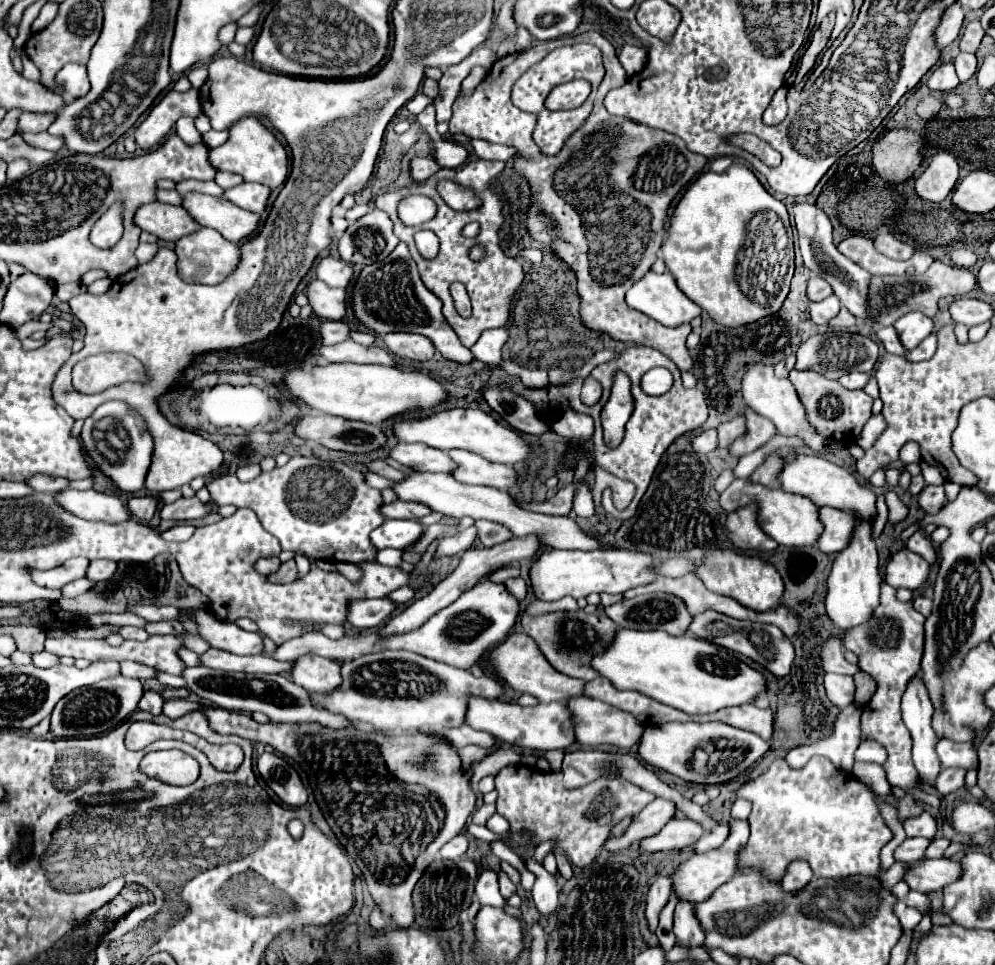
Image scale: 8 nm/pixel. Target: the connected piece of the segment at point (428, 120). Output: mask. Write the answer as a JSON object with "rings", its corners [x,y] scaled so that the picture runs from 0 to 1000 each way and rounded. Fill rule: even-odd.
{"rings":[[[430,108],[430,110],[418,120],[418,124],[420,124],[420,128],[422,128],[430,139],[438,137],[438,114],[436,114],[436,108]]]}

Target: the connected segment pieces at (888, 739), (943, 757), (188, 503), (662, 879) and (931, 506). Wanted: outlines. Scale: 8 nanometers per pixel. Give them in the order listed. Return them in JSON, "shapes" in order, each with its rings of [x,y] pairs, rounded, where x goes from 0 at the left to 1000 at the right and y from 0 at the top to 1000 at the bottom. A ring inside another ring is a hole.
{"shapes":[[[[892,609],[892,613],[886,611],[884,628],[876,634],[874,642],[860,651],[848,653],[846,663],[848,672],[856,674],[862,680],[864,694],[876,701],[880,707],[880,717],[876,719],[874,727],[866,734],[866,765],[874,765],[890,775],[890,806],[892,810],[896,810],[896,815],[905,817],[915,817],[923,810],[923,802],[917,792],[917,765],[907,748],[905,723],[913,713],[915,705],[925,694],[925,682],[929,674],[929,645],[931,640],[919,632],[917,624],[905,624],[901,620],[901,611]]],[[[943,767],[941,771],[941,781],[947,790],[947,796],[955,796],[955,794],[967,794],[971,798],[983,794],[983,783],[981,777],[977,775],[977,771],[973,769],[957,769],[957,767]]],[[[195,514],[195,516],[179,516],[173,522],[165,522],[161,526],[161,537],[163,539],[195,539],[195,537],[205,537],[209,531],[211,531],[209,524]]],[[[669,906],[669,908],[661,908],[659,914],[651,922],[649,947],[651,947],[651,958],[655,960],[655,964],[659,964],[661,945],[663,945],[663,941],[669,937],[669,933],[673,928],[673,920],[675,920],[675,910],[673,910],[673,906]]],[[[931,504],[925,510],[923,520],[933,533],[943,533],[953,522],[953,516],[951,516],[951,510],[947,504]]]]}

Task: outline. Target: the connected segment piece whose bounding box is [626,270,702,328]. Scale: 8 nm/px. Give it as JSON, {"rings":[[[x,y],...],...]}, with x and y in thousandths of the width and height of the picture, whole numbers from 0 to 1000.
{"rings":[[[653,280],[629,303],[629,313],[633,319],[639,319],[673,340],[691,336],[706,325],[706,319],[679,296],[673,282],[657,284]]]}

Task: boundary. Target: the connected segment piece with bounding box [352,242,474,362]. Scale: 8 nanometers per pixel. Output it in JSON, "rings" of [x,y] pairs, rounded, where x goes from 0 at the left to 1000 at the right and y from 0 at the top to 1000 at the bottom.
{"rings":[[[406,251],[398,255],[398,259],[384,272],[366,276],[360,284],[358,296],[354,298],[354,321],[362,336],[366,336],[378,348],[386,348],[390,344],[414,344],[424,346],[434,352],[438,363],[456,375],[472,375],[476,373],[474,365],[464,359],[458,350],[458,344],[446,334],[444,313],[438,309],[422,290],[418,274],[412,267],[412,261]]]}

